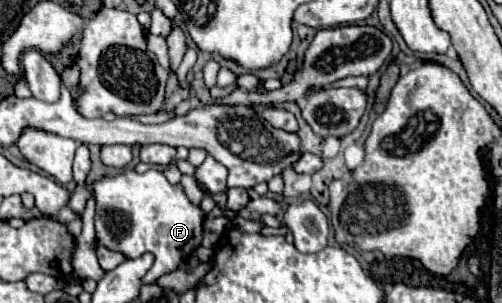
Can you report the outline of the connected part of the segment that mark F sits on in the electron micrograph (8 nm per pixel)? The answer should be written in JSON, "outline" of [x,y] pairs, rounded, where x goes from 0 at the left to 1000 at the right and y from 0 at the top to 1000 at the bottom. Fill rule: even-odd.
{"outline":[[[249,561],[213,587],[213,620],[189,620],[193,706],[189,766],[201,812],[245,832],[253,851],[273,851],[285,832],[309,845],[309,878],[293,898],[289,931],[313,931],[329,898],[349,891],[400,805],[404,785],[404,693],[376,667],[361,614],[341,614],[313,561],[273,574]]]}

